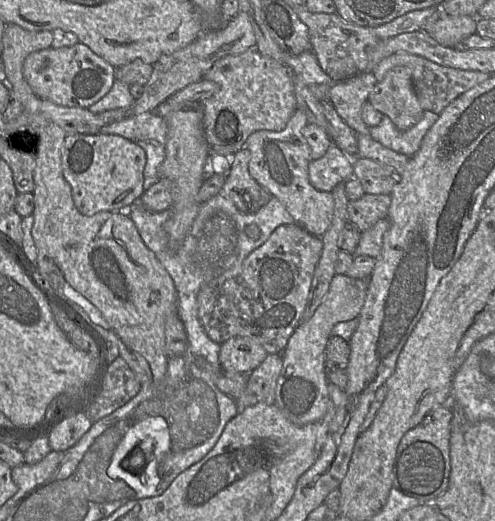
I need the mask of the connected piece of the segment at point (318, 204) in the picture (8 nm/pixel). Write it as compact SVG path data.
M297 109L282 131L256 131L247 138L244 147L250 151L251 177L280 200L295 223L310 234L322 237L332 222L334 198L332 192L319 191L310 183L311 148L302 134L308 123L306 114Z

